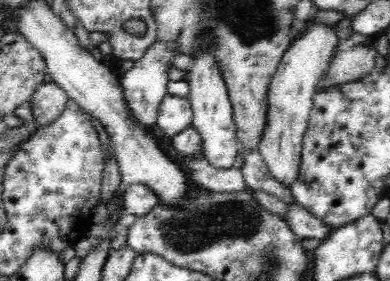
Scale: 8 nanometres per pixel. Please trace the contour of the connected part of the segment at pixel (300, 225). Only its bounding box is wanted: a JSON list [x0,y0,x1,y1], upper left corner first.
[286,200,333,241]

